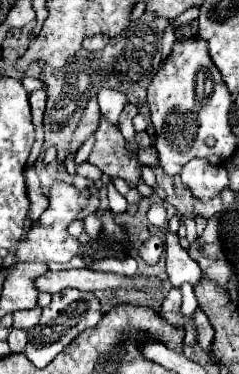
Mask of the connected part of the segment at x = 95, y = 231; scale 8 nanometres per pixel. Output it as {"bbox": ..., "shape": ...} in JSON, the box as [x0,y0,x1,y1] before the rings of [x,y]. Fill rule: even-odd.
{"bbox":[83,213,101,241],"shape":[[[91,213],[91,215],[83,221],[83,231],[87,233],[89,241],[93,241],[93,239],[99,237],[99,233],[101,233],[101,225],[99,225],[99,219],[97,219],[95,213]]]}

